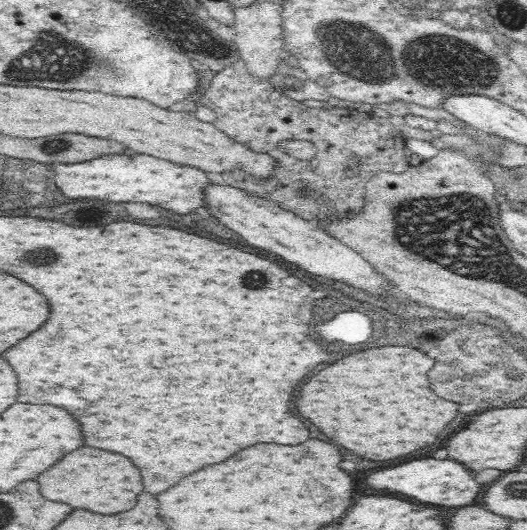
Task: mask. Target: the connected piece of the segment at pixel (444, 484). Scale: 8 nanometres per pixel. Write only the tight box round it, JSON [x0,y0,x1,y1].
[361,459,485,508]

